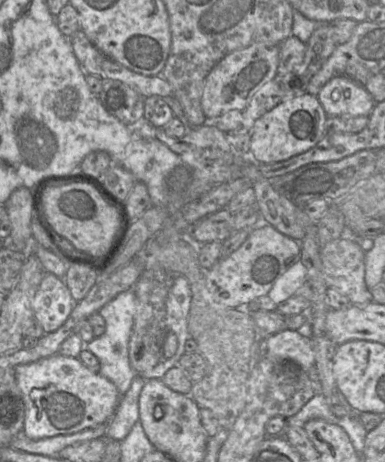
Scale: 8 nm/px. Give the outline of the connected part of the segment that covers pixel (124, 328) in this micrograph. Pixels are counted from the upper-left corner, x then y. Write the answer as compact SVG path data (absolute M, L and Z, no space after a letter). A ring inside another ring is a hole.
M132 286L116 296L98 311L105 320L106 331L102 336L85 343L85 349L92 352L99 360L100 368L98 372L115 384L120 395L126 393L132 380L138 375L131 367L128 355L128 344L136 310L137 296Z

